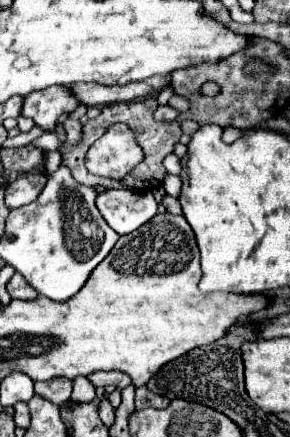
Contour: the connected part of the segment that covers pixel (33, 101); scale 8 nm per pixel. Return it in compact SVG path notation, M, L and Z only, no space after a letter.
M51 86L41 89L41 93L29 93L29 97L23 97L21 115L33 119L43 129L53 131L57 119L63 113L75 111L77 105L79 101L75 101L68 87Z

